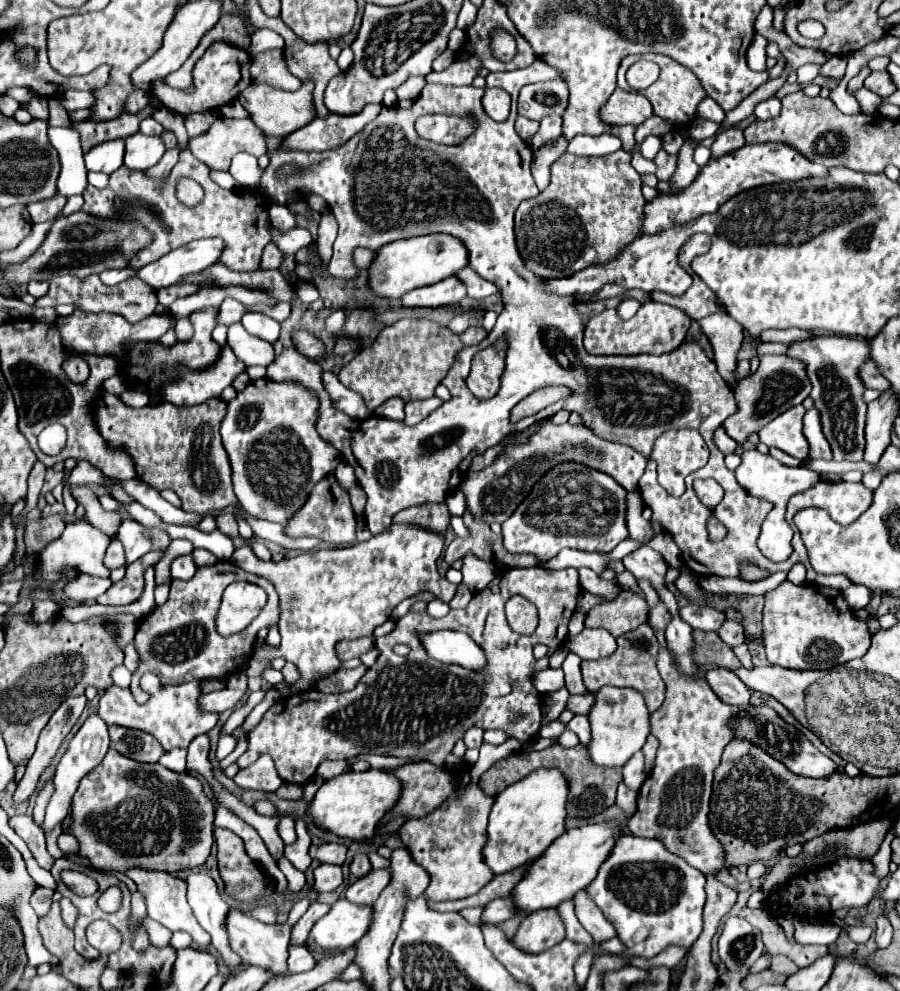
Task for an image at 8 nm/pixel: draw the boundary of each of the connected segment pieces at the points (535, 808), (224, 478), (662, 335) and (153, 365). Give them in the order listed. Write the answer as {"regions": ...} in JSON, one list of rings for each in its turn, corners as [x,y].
{"regions":[[[[537,769],[495,797],[487,825],[487,841],[481,851],[483,861],[495,875],[537,859],[537,855],[565,833],[567,791],[567,781],[557,769]]],[[[99,393],[93,401],[93,419],[107,447],[123,449],[133,459],[139,481],[157,491],[175,491],[183,503],[183,511],[205,515],[213,509],[237,505],[231,463],[219,435],[225,407],[223,399],[207,399],[197,407],[177,407],[163,401],[155,407],[133,409],[119,395]]],[[[649,301],[643,303],[629,321],[619,319],[615,309],[605,309],[599,315],[591,317],[583,333],[583,345],[589,355],[665,355],[683,343],[689,327],[691,317],[685,315],[685,311],[673,305]]],[[[203,309],[195,311],[191,315],[191,323],[195,329],[195,335],[189,341],[177,341],[173,347],[165,347],[159,341],[127,341],[125,355],[115,357],[121,363],[121,375],[127,379],[129,389],[137,389],[143,393],[159,393],[167,383],[179,381],[179,369],[193,369],[203,371],[215,365],[215,361],[221,355],[223,345],[219,345],[212,337],[212,331],[217,325],[217,309]]]]}

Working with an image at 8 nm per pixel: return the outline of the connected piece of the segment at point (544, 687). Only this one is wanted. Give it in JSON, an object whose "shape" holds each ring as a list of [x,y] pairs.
{"shape":[[[545,669],[539,671],[535,675],[535,687],[537,691],[541,691],[543,695],[559,691],[561,687],[565,687],[565,679],[563,679],[563,669]]]}

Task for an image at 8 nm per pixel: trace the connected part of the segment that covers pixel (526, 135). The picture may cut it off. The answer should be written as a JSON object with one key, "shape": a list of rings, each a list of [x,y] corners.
{"shape":[[[519,117],[519,119],[517,119],[517,133],[519,133],[519,137],[521,137],[523,141],[529,141],[529,139],[537,133],[537,129],[539,129],[539,123],[529,121],[529,119],[525,119],[525,117]]]}

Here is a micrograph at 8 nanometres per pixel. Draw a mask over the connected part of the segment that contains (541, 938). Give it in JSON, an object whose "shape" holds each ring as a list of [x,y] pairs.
{"shape":[[[555,909],[537,911],[521,919],[517,933],[511,937],[511,943],[527,953],[543,953],[565,939],[563,923]]]}

